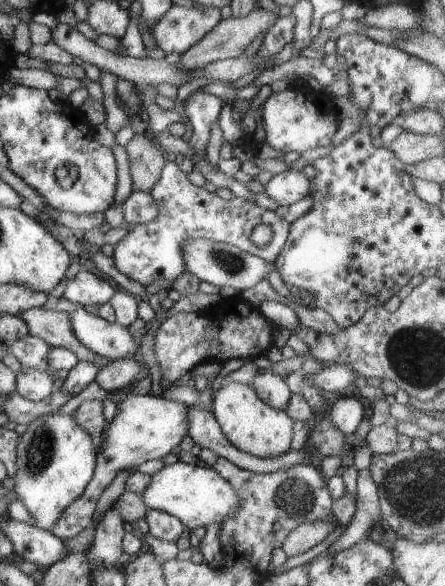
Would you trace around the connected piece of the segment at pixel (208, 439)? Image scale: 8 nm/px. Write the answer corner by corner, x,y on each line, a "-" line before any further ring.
198,406
189,407
189,436
192,438
195,444
201,446
202,449
209,449
214,453
227,459
229,462
236,464
239,468
245,469
246,471
251,471
254,473
274,473
280,470
290,469
297,465
308,465
308,464
318,464
318,457
312,455
312,451
308,450
308,446
305,445
301,450
292,450
291,448
284,452
282,455
277,455
276,457
256,457
239,450
234,447
228,441
228,438
222,433
218,422
214,419
211,412
206,412

